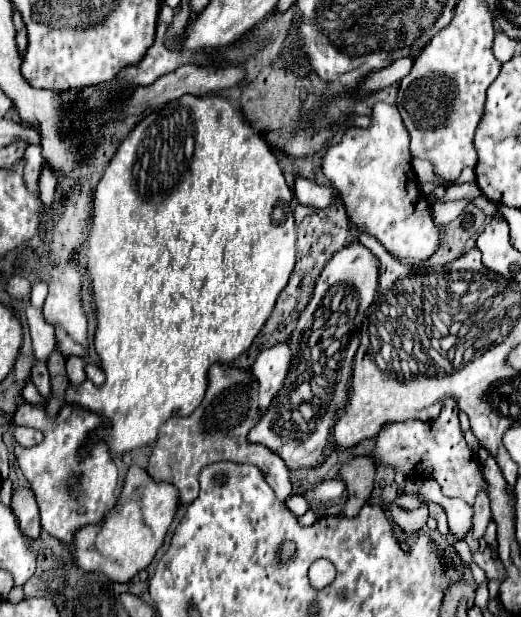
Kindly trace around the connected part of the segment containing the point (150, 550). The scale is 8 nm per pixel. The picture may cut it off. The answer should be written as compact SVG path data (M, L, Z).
M131 466L117 506L109 514L105 514L101 524L87 526L77 532L77 546L73 548L77 566L81 566L83 570L103 572L115 582L131 580L153 562L167 536L177 508L179 490L171 482L157 482L147 474L147 470Z

